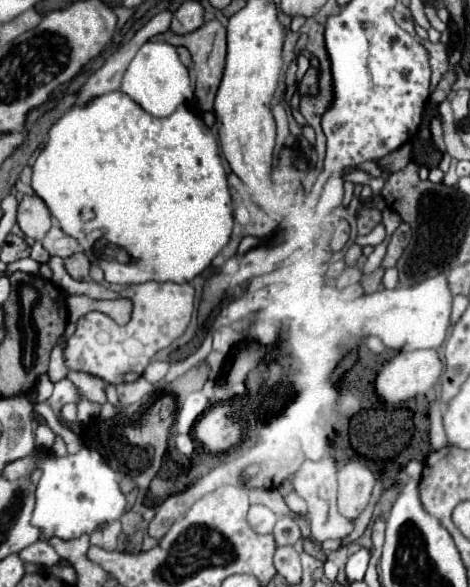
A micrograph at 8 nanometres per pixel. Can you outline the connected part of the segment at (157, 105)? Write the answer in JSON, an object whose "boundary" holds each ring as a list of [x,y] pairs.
{"boundary":[[[147,41],[133,61],[129,63],[121,91],[127,93],[135,103],[139,103],[147,113],[153,117],[167,117],[171,115],[181,103],[193,101],[193,89],[191,89],[191,79],[187,67],[181,63],[177,47],[161,41]]]}

